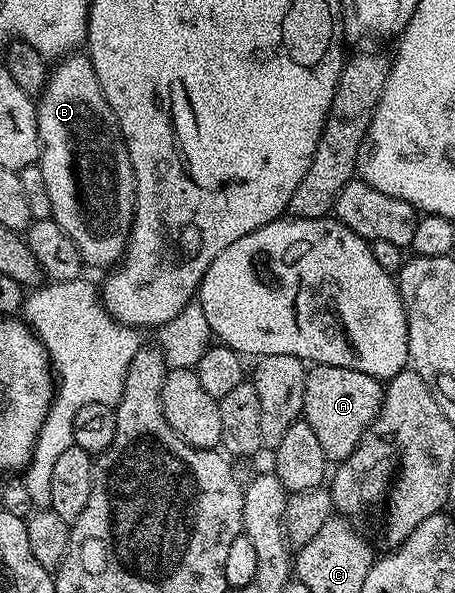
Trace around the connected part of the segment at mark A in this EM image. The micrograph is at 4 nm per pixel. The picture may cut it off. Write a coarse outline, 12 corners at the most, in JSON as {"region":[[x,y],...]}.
{"region":[[344,366],[307,371],[304,418],[327,461],[356,450],[383,381]]}

